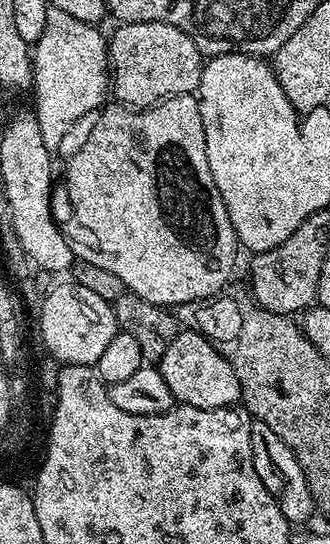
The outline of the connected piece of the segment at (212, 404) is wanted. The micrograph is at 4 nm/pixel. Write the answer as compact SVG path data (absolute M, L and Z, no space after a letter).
M180 330L177 338L173 338L173 342L169 342L169 350L165 350L165 354L159 359L157 367L159 373L165 378L172 397L180 405L189 408L210 408L214 410L216 408L230 408L240 403L241 389L233 366L229 366L227 359L198 330Z

